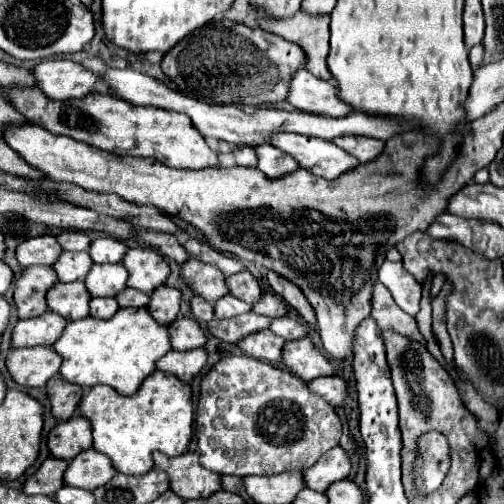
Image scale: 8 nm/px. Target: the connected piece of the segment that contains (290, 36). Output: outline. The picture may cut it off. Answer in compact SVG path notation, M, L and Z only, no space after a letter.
M250 10L254 14L258 26L262 30L274 32L282 36L288 42L300 44L300 48L306 54L306 70L312 72L318 78L330 80L332 74L328 74L326 56L330 50L328 38L330 38L330 14L308 14L304 10L298 10L290 18L270 18L264 14L264 10Z

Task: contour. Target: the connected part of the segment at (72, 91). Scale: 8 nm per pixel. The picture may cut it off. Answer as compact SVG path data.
M44 60L34 70L38 90L50 100L82 98L100 88L100 76L72 60Z

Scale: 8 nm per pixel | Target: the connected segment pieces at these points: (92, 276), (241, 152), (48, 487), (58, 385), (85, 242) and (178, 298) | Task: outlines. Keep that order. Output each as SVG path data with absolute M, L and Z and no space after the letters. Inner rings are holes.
M94 264L84 280L92 296L116 296L120 290L126 288L128 270L122 264L116 266L100 266Z
M236 146L232 148L232 156L238 166L256 166L256 154L248 146Z
M48 458L42 462L38 472L28 478L24 484L26 494L44 494L44 496L54 496L62 486L64 486L64 470L68 468L66 460L60 458Z
M56 374L48 382L48 396L50 396L50 404L52 404L52 414L56 416L58 422L66 422L74 416L84 392L86 392L84 386L72 384L72 382L64 380L60 374Z
M66 230L58 236L58 242L64 250L88 250L90 248L90 236L78 230Z
M160 286L158 290L152 292L152 302L148 304L148 310L152 318L160 324L172 324L180 312L180 302L182 302L182 292L170 286Z

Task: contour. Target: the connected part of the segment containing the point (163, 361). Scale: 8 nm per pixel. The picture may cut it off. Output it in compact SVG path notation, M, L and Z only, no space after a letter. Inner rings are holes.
M196 348L196 350L188 350L188 352L172 352L168 354L168 358L160 358L160 362L156 362L156 368L162 372L172 372L178 378L182 378L182 382L192 382L194 376L200 374L200 370L206 366L208 360L208 352L204 348Z

